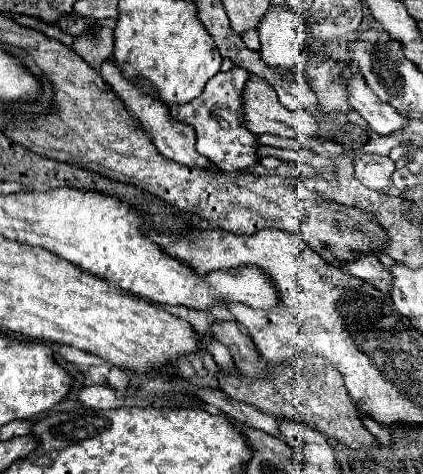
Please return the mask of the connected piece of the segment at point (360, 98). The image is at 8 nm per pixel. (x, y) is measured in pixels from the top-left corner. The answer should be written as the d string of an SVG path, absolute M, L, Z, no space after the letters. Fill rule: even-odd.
M355 74L351 78L351 92L349 92L349 106L355 108L373 128L373 132L377 134L391 134L395 130L403 130L407 126L405 116L393 112L393 108L389 108L389 104L377 100L377 96L373 96L373 92L369 92L365 80L361 74Z

